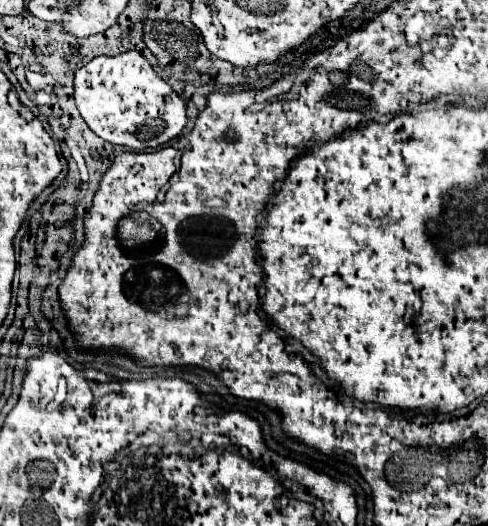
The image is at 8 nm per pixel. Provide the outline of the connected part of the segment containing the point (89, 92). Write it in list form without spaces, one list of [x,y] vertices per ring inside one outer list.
[[[126,51],[116,57],[106,57],[98,55],[94,57],[88,65],[84,65],[80,71],[74,75],[74,101],[76,107],[86,121],[86,125],[104,141],[114,143],[114,145],[124,145],[130,147],[132,151],[144,151],[144,149],[156,149],[168,139],[174,139],[182,133],[186,125],[186,103],[170,89],[166,81],[162,81],[146,57],[138,51]]]

